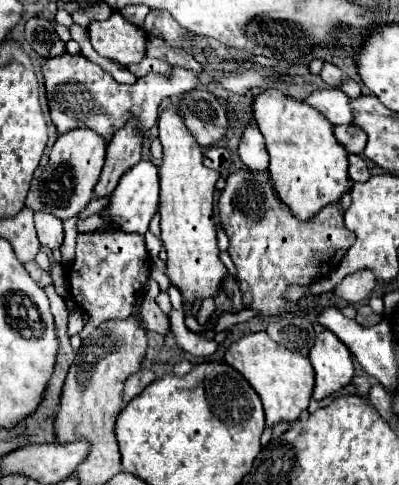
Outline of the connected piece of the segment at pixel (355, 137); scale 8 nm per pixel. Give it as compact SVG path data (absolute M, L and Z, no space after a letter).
M355 124L333 126L333 134L345 146L347 152L351 152L351 154L361 154L363 152L367 134L363 134L363 130L359 126L355 126Z

